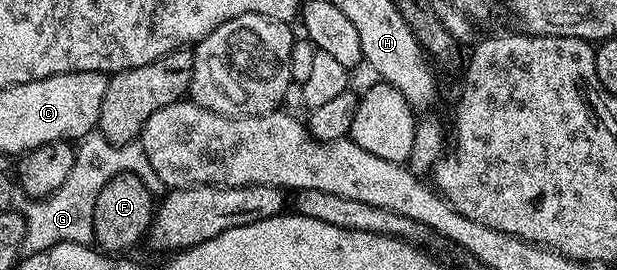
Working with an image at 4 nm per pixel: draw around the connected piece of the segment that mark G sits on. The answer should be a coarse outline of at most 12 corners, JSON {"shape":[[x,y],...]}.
{"shape":[[79,138],[65,183],[24,200],[24,254],[91,245],[93,203],[118,173],[164,192],[142,144]]}

